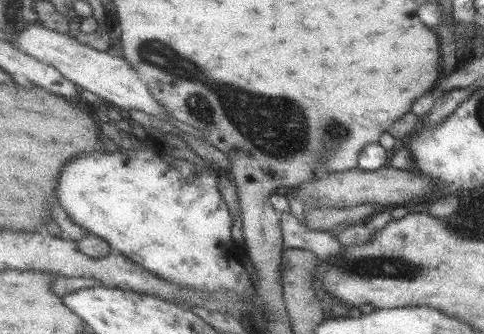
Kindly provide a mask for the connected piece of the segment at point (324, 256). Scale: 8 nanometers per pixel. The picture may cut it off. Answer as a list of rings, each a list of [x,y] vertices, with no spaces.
[[[289,212],[279,214],[282,245],[285,248],[299,248],[310,251],[319,260],[331,262],[338,259],[343,246],[326,230],[311,231]]]

